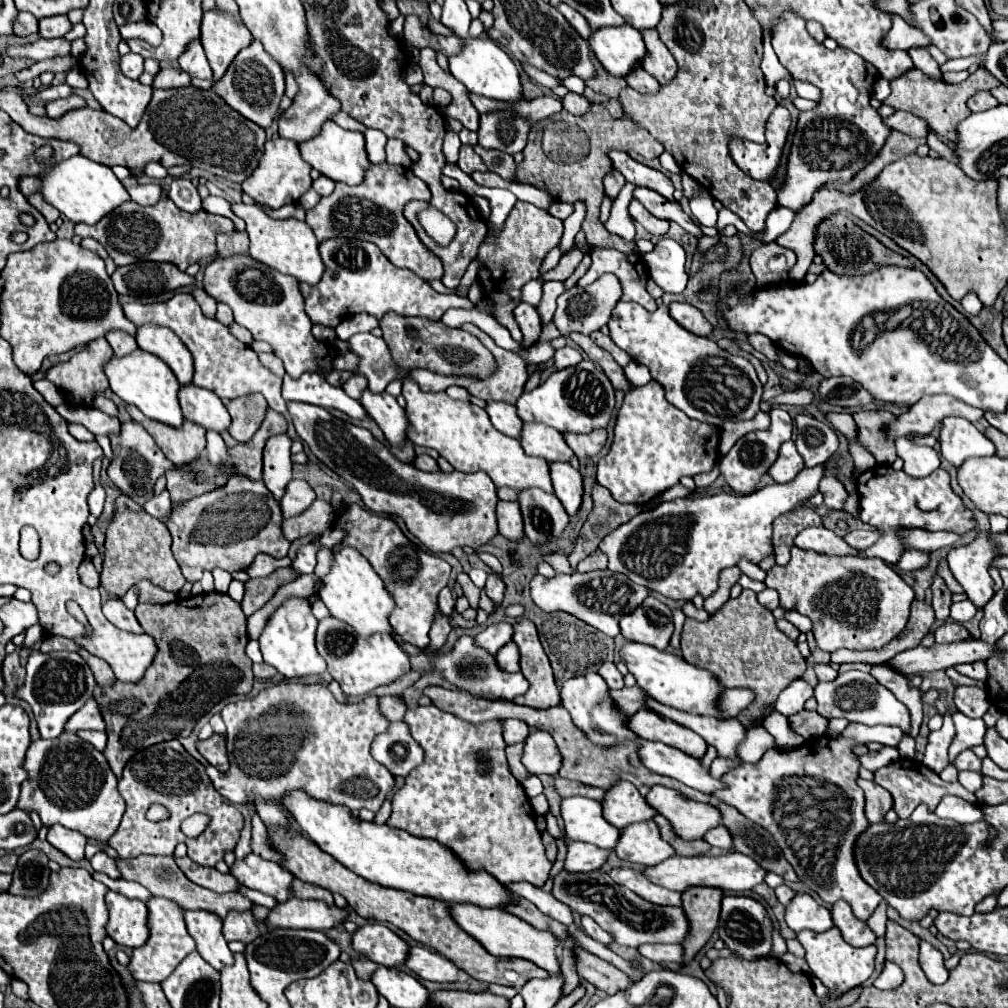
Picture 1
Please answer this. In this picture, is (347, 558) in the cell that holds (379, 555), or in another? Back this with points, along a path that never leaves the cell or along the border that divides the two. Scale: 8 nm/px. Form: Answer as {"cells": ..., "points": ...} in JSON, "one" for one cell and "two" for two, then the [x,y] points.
{"cells":"two","points":[[339,547],[357,549],[369,563],[372,563],[373,569],[384,579],[388,590],[392,592],[396,599],[396,607],[389,617],[395,633]]}

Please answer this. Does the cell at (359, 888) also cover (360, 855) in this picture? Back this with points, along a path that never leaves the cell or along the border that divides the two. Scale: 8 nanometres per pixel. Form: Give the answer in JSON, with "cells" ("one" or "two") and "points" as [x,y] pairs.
{"cells":"two","points":[[309,838],[326,854],[334,857],[342,866],[347,867],[354,874],[360,875],[363,879],[378,883],[383,887],[406,891],[414,895]]}

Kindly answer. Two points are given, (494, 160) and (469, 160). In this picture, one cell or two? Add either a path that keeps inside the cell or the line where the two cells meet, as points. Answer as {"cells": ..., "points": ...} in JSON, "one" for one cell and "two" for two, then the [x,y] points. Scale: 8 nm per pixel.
{"cells":"two","points":[[474,146],[475,153],[477,153],[477,155],[479,155],[479,157],[481,157],[481,159],[483,160],[483,163],[486,167],[486,171]]}

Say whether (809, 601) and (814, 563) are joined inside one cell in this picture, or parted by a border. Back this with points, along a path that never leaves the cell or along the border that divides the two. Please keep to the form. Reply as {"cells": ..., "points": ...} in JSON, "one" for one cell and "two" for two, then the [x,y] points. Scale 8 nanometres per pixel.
{"cells":"one","points":[[813,582]]}

